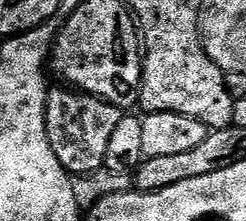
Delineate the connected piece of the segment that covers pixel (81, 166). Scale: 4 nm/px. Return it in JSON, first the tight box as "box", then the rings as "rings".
{"box":[45,86,122,177],"rings":[[[68,86],[57,87],[61,88],[50,87],[45,97],[45,129],[51,150],[55,150],[55,158],[59,158],[65,171],[74,177],[100,173],[105,166],[107,142],[111,140],[115,126],[119,126],[122,109],[98,96],[89,96]]]}

